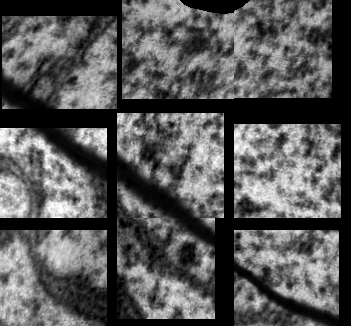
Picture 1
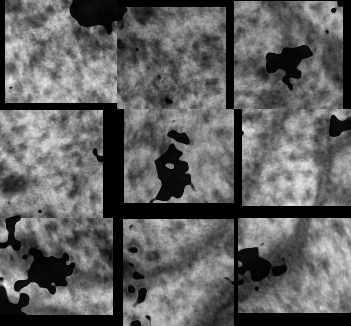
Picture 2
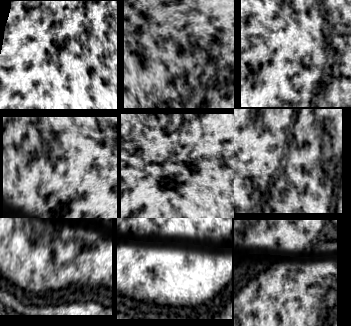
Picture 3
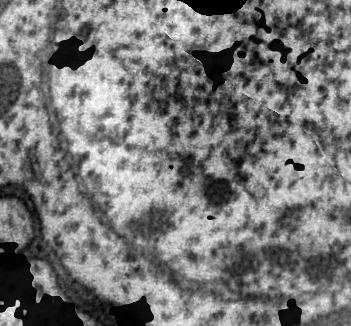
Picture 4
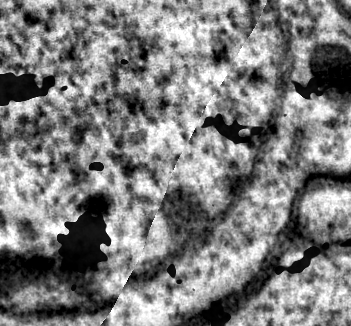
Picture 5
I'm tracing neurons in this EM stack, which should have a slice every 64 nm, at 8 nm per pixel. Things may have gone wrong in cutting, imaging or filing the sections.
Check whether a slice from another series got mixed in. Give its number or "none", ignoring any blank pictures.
none

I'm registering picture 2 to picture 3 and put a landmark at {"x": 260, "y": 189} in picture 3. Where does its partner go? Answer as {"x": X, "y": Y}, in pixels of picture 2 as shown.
{"x": 247, "y": 179}

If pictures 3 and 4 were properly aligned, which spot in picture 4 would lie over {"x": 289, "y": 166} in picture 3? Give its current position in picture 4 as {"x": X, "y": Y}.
{"x": 77, "y": 182}

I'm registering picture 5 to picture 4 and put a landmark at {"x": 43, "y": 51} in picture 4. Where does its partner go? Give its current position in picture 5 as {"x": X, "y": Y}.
{"x": 283, "y": 32}

